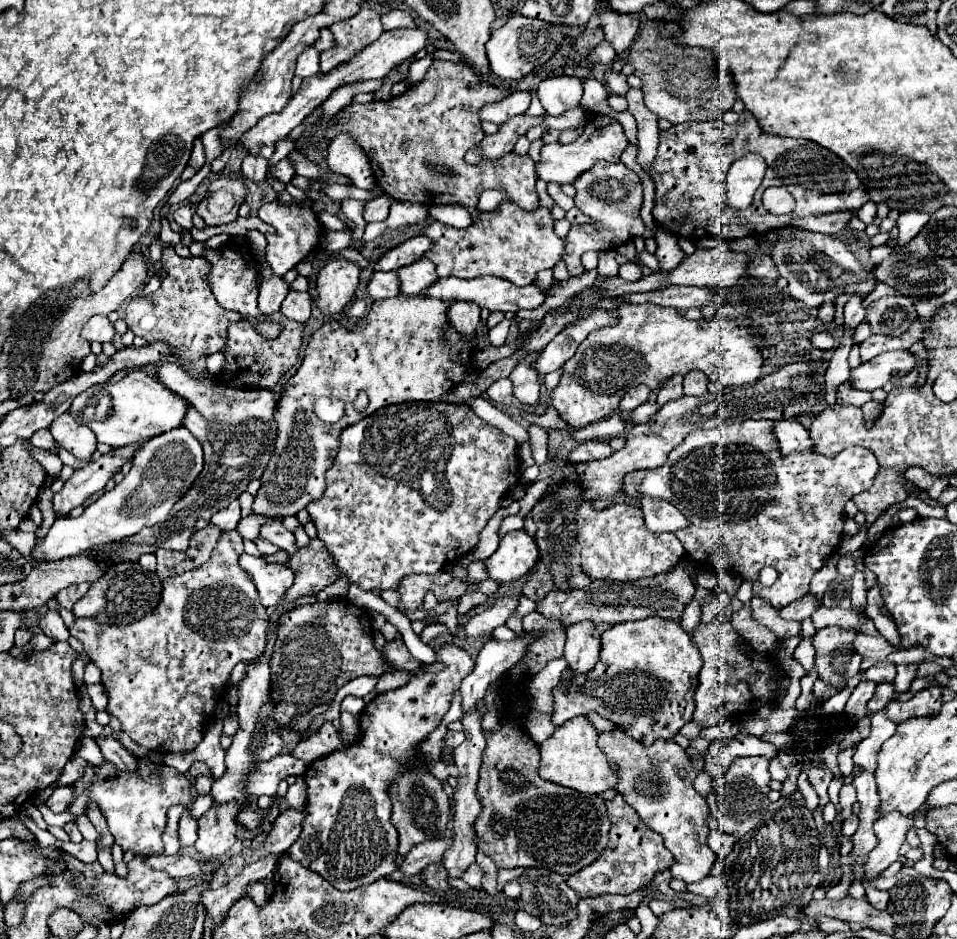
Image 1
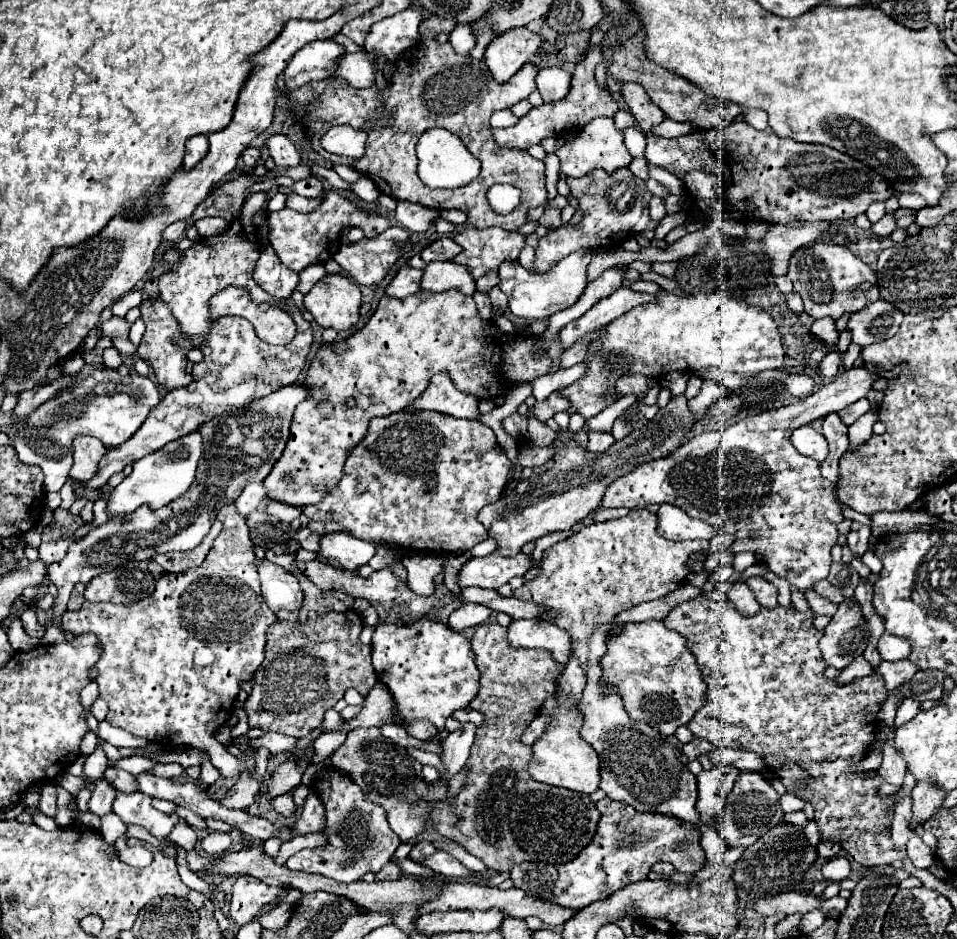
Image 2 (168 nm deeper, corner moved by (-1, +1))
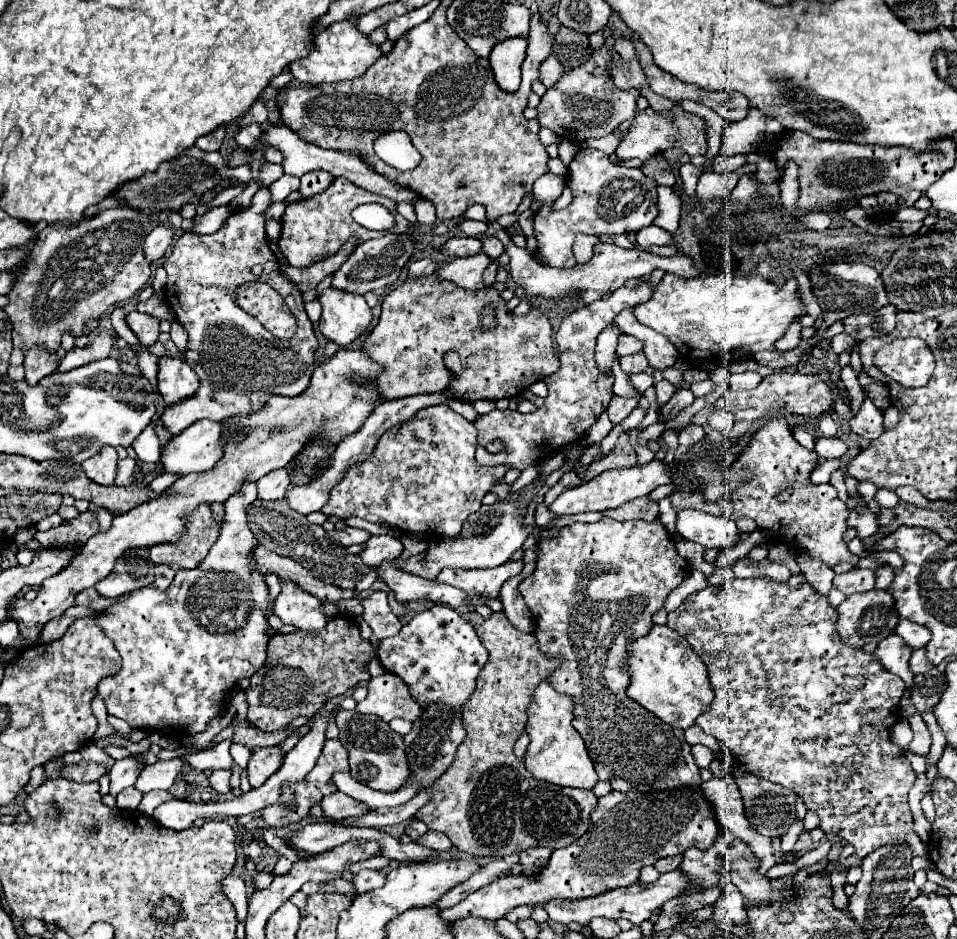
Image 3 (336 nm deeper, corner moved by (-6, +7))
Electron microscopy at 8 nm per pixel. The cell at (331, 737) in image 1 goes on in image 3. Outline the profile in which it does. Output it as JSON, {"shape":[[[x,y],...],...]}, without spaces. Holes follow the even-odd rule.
{"shape":[[[343,710],[337,716],[337,726],[341,732],[341,742],[349,752],[351,776],[357,782],[363,782],[379,792],[397,792],[407,782],[411,766],[405,754],[403,736],[393,732],[387,722],[371,714],[357,714],[351,710]]]}

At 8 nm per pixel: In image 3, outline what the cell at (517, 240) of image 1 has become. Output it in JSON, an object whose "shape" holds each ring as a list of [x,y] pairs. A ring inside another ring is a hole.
{"shape":[[[481,236],[481,244],[483,244],[481,252],[487,254],[489,258],[493,258],[493,260],[503,254],[503,244],[495,236]]]}

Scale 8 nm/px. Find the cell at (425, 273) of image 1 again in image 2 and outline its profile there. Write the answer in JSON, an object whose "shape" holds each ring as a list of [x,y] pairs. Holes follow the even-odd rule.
{"shape":[[[430,262],[424,270],[422,288],[430,292],[442,292],[454,288],[466,296],[472,296],[476,290],[476,280],[466,266],[456,262]]]}

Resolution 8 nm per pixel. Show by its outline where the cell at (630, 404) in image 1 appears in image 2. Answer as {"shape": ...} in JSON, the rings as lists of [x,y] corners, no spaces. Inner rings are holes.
{"shape":[[[624,374],[616,380],[616,388],[622,396],[636,394],[640,398],[648,390],[648,378],[644,374]]]}

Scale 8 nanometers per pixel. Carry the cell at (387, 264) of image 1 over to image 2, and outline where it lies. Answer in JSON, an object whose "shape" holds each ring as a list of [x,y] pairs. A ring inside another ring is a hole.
{"shape":[[[444,236],[442,240],[436,240],[434,244],[430,244],[426,250],[422,250],[420,254],[412,256],[408,260],[408,266],[414,266],[414,268],[426,268],[430,262],[434,260],[452,260],[454,256],[458,256],[462,252],[462,246],[458,246],[452,238]]]}

